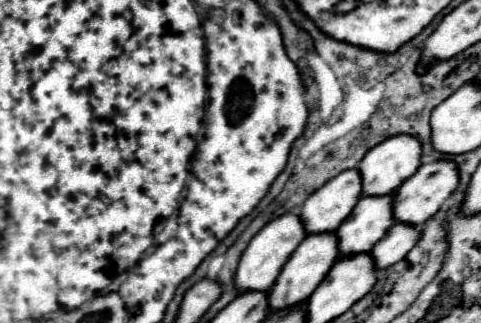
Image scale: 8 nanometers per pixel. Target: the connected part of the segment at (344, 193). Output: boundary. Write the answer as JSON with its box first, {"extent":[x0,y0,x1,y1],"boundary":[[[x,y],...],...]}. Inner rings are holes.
{"extent":[300,171,360,231],"boundary":[[[342,171],[304,201],[300,217],[304,221],[306,231],[336,231],[336,227],[340,227],[340,223],[350,215],[352,207],[356,207],[360,197],[360,171]]]}

